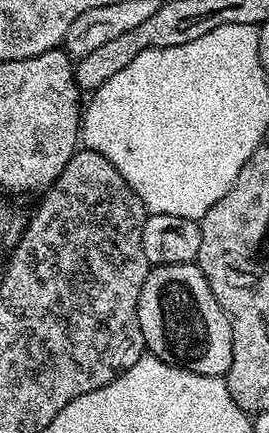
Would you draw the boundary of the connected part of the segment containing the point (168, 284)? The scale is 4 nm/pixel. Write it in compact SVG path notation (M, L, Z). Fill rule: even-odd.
M196 264L153 267L140 292L138 319L153 357L200 376L222 378L228 372L232 364L230 318L212 296L212 288Z

